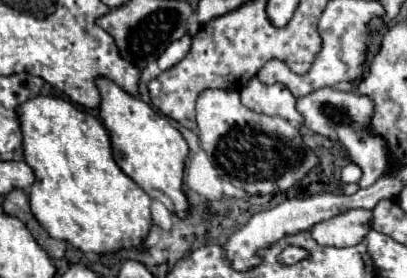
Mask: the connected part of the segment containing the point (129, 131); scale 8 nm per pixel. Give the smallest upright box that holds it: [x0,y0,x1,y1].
[95,77,189,217]

